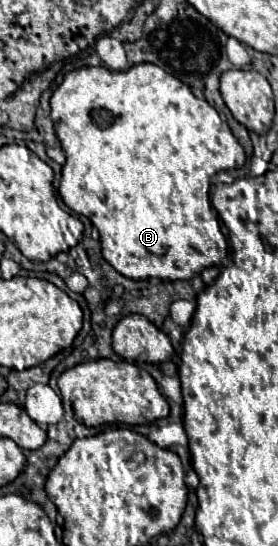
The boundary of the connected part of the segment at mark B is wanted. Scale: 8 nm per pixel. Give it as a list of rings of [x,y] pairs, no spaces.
[[[138,63],[132,65],[126,71],[112,71],[106,67],[80,67],[70,71],[62,85],[52,93],[50,97],[50,107],[52,107],[52,121],[56,127],[56,135],[62,143],[62,149],[66,153],[66,163],[62,167],[62,181],[60,181],[60,197],[62,201],[72,209],[82,215],[86,215],[100,231],[100,243],[102,243],[102,255],[104,259],[124,277],[128,279],[150,279],[158,277],[164,281],[178,281],[178,279],[192,279],[198,275],[202,269],[210,265],[220,265],[228,253],[228,243],[226,237],[220,231],[218,217],[212,213],[210,205],[210,179],[218,171],[230,171],[238,169],[246,163],[246,155],[238,139],[232,135],[228,123],[218,115],[218,111],[206,101],[198,99],[192,89],[176,79],[174,75],[166,73],[162,67],[154,63]]]

